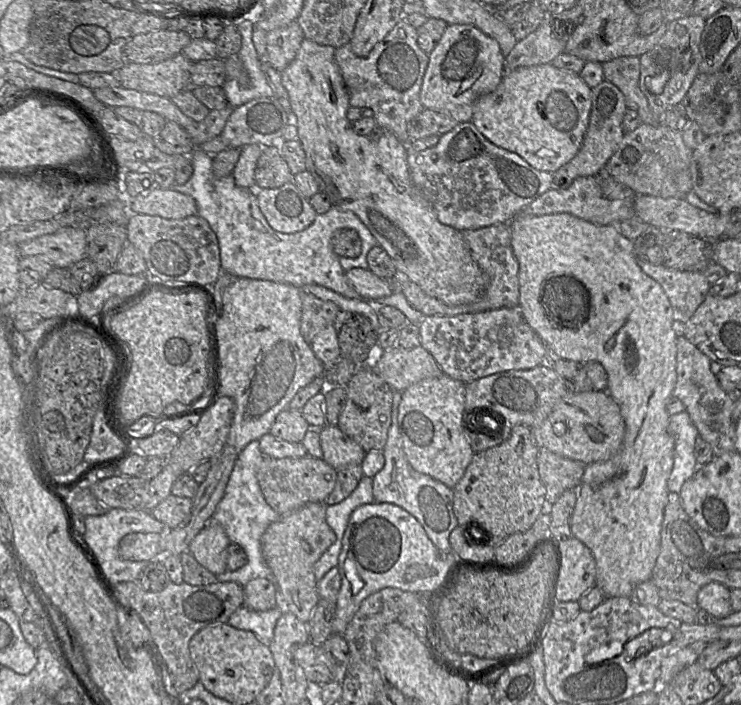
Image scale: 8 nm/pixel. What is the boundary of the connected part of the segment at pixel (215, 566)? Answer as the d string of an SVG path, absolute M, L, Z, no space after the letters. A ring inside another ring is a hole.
M212 518L191 541L188 551L202 566L219 575L227 571L226 552L230 543L223 527Z

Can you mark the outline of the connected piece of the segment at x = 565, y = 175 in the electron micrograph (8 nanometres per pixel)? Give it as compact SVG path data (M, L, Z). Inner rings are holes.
M603 80L599 85L592 88L589 124L582 145L568 163L552 174L551 189L566 189L575 179L597 175L606 166L625 134L622 121L627 109L623 93L613 83Z

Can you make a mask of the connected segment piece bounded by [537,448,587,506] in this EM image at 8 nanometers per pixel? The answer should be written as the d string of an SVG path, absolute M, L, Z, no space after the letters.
M539 448L537 463L546 487L547 506L553 505L564 491L578 488L587 464L572 460L548 449Z

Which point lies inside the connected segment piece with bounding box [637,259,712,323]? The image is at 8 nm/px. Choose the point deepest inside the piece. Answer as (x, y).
(686, 290)

